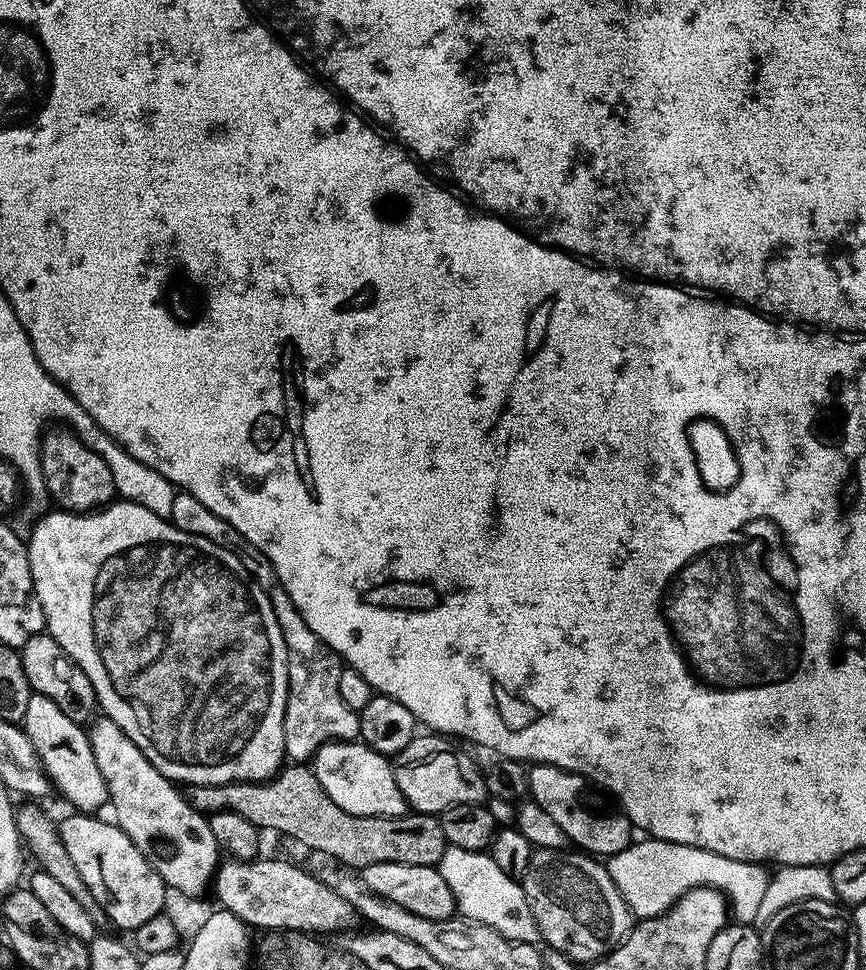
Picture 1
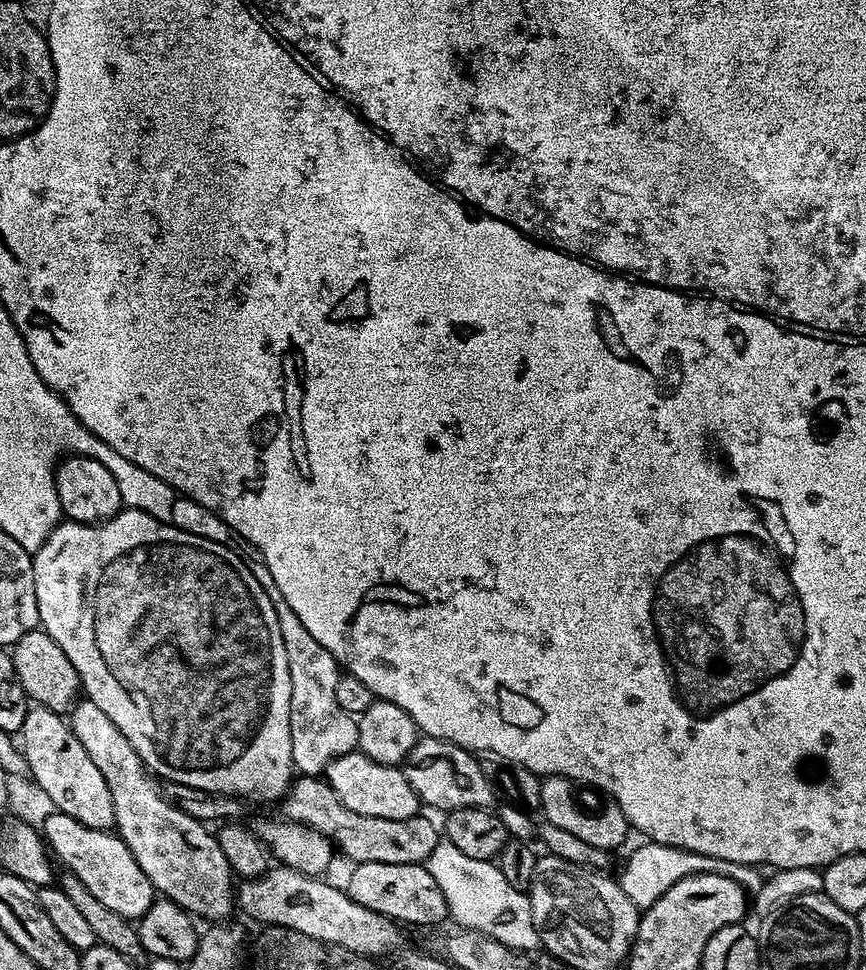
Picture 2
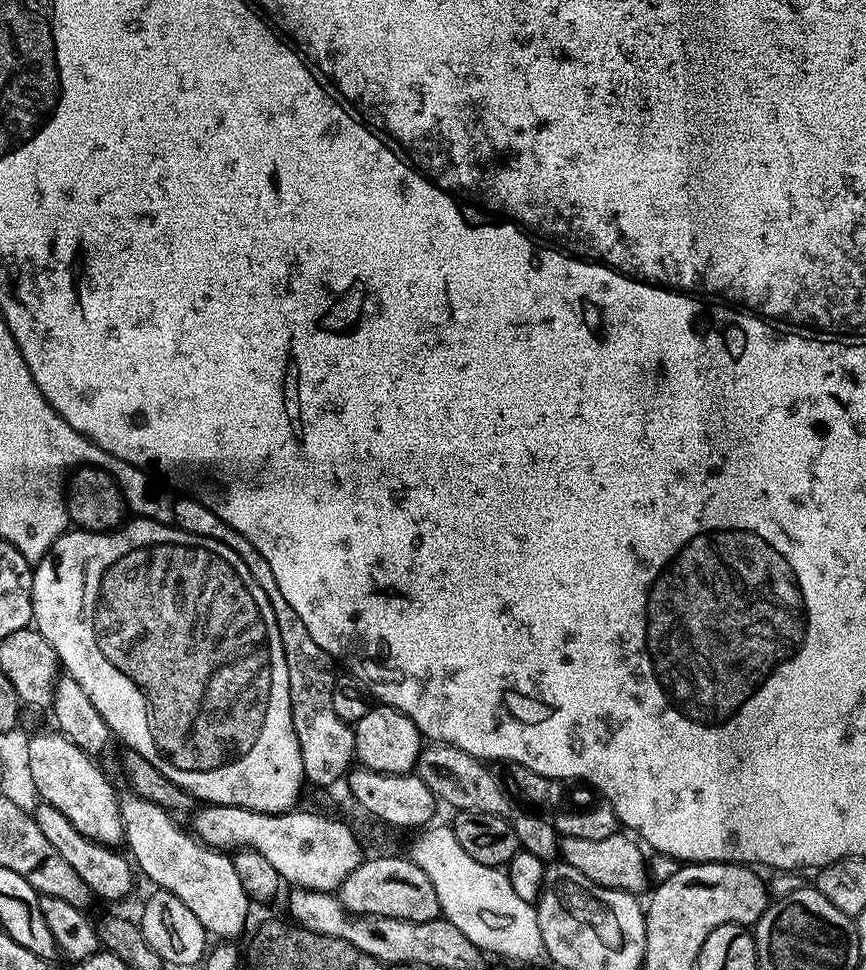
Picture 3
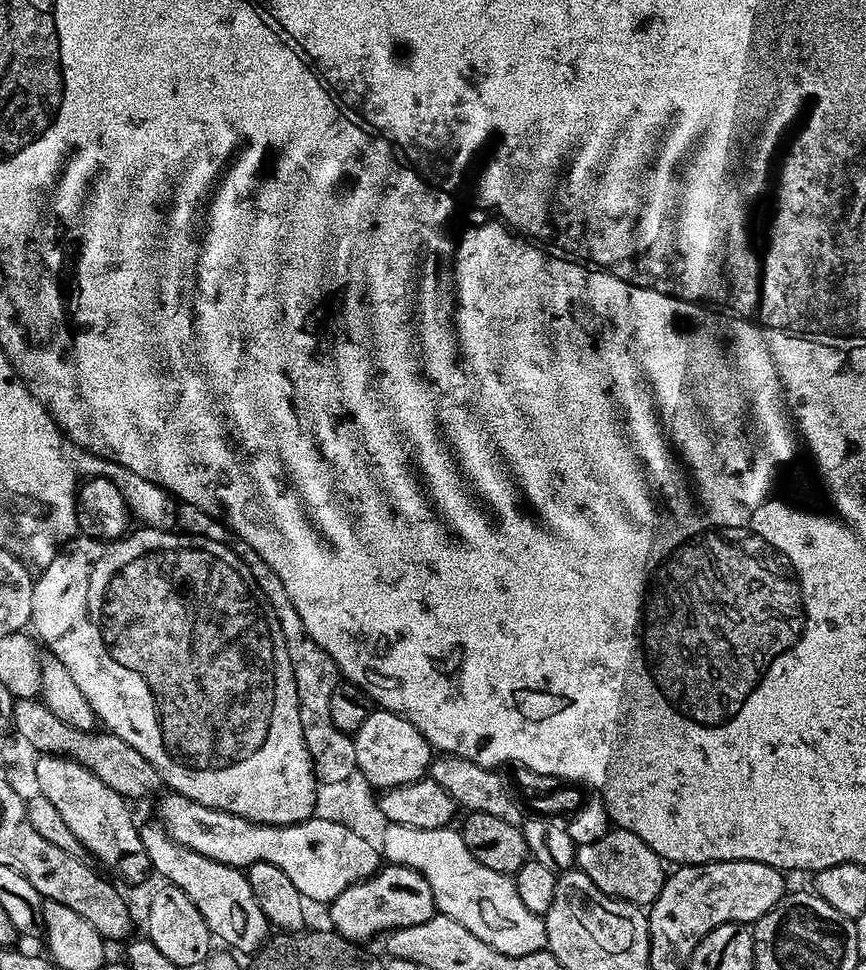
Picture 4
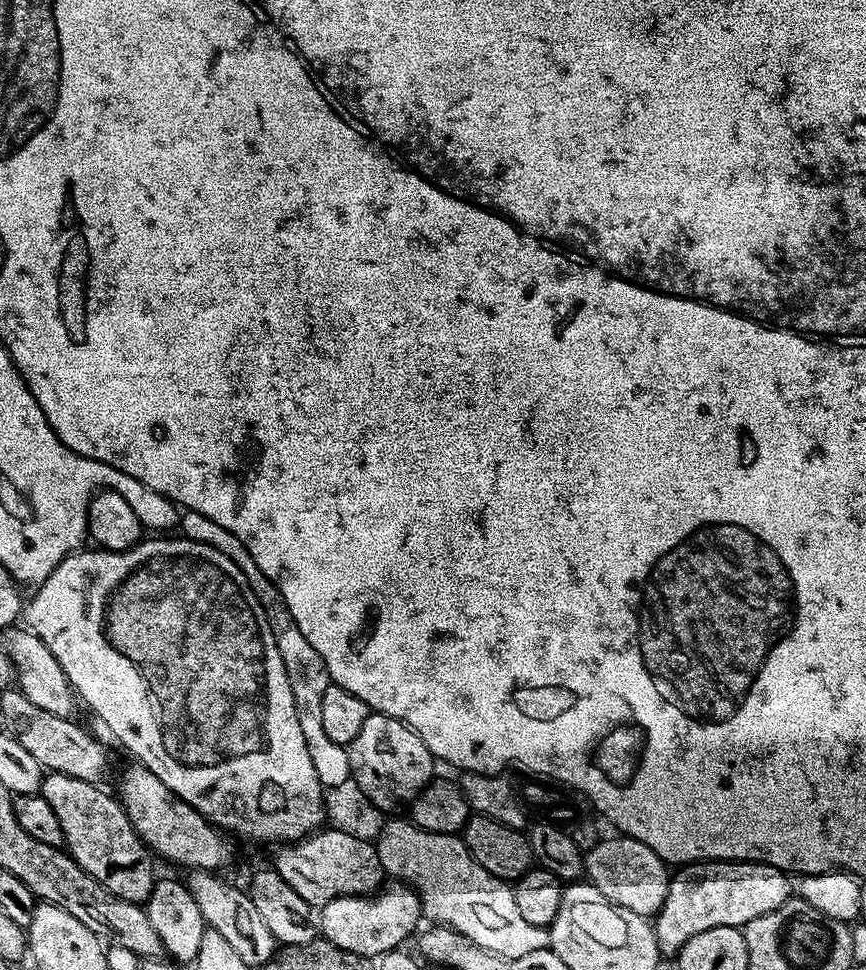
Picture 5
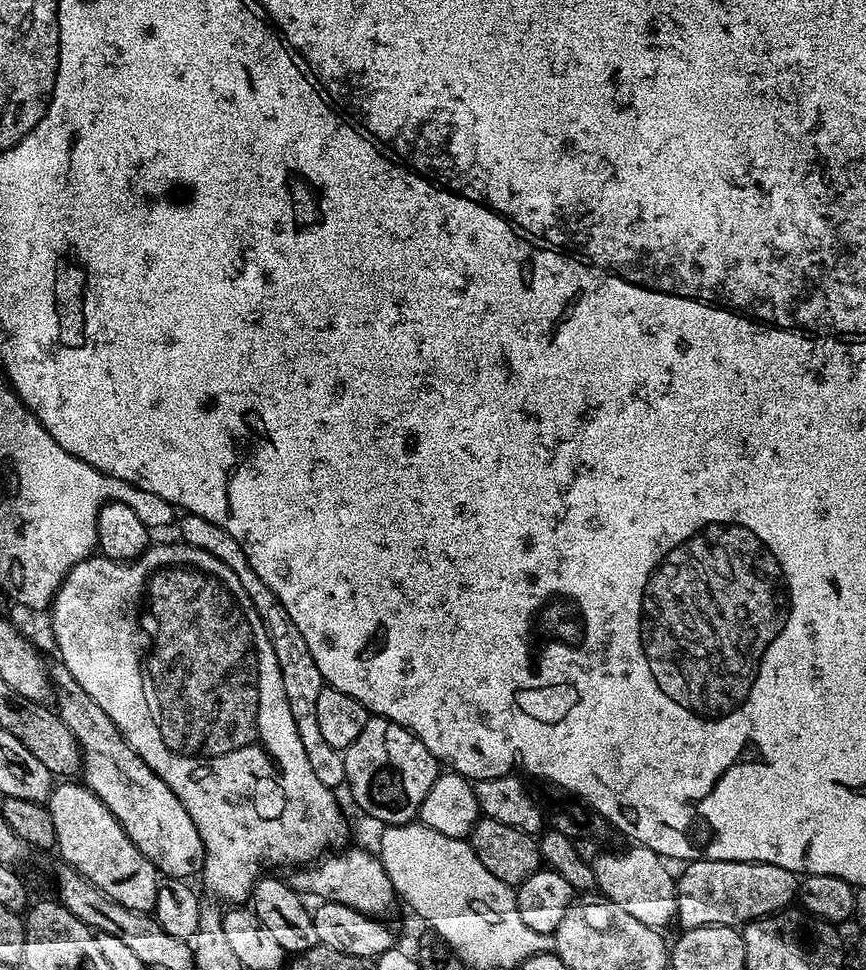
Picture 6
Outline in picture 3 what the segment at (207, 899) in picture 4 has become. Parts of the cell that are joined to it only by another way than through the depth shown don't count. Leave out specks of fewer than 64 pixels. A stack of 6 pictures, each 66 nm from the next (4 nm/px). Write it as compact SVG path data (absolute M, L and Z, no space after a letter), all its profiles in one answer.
M121 795L120 813L124 823L123 843L128 844L127 851L135 867L139 871L141 868L156 883L157 889L186 902L209 937L224 942L236 938L232 936L238 935L248 924L250 897L234 870L232 856L227 851L204 844L187 827L179 828L173 813L140 796Z

